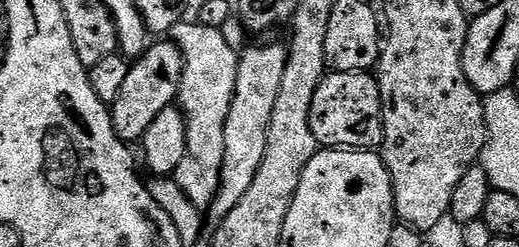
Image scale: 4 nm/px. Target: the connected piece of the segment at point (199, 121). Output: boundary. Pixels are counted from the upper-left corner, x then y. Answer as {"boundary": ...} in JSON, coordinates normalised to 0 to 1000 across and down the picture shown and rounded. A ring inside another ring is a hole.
{"boundary":[[[349,81],[333,109],[328,154],[351,206],[351,328],[341,433],[358,462],[362,607],[355,656],[335,692],[333,725],[370,802],[380,842],[397,850],[424,769],[424,688],[432,672],[432,510],[447,397],[455,381],[461,215],[451,211],[426,117],[380,85]]]}

